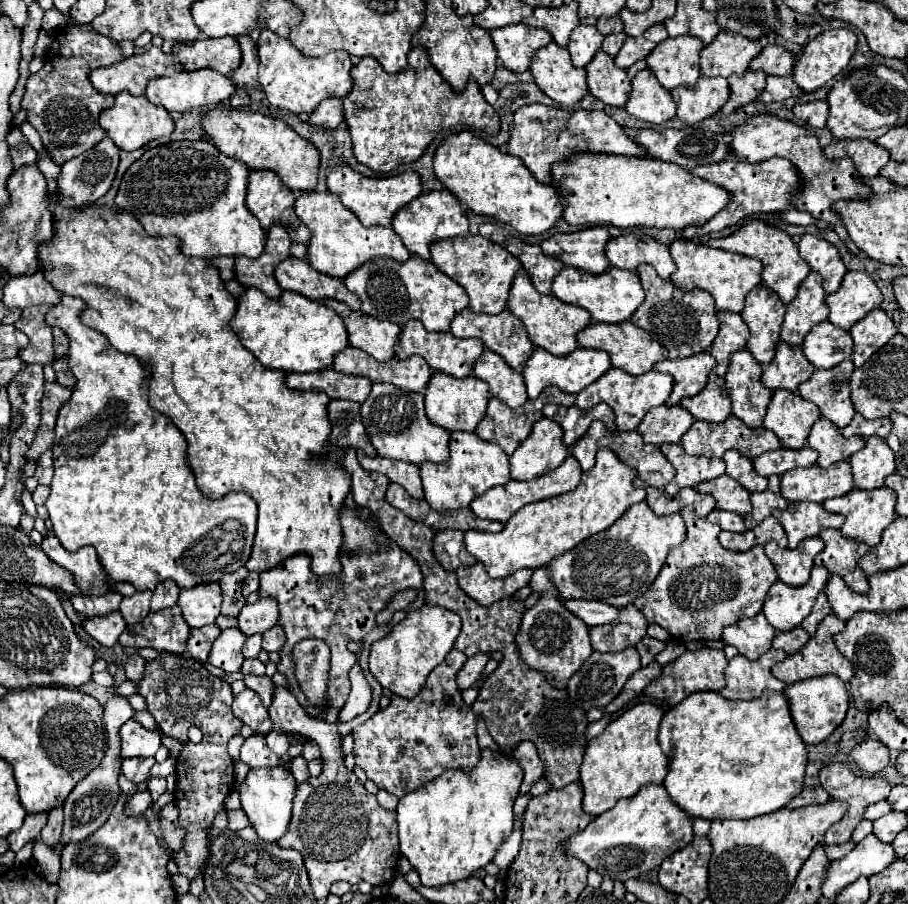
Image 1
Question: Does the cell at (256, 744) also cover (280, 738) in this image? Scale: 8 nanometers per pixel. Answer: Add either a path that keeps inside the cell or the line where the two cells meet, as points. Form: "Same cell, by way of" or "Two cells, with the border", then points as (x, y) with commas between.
Two cells, with the border (266, 736), (268, 747), (274, 753), (276, 753), (276, 755), (281, 756)

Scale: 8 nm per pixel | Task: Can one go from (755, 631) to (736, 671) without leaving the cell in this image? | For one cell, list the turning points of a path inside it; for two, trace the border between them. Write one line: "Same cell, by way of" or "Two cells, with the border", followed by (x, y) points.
Two cells, with the border (739, 655), (743, 655), (750, 661), (757, 661), (772, 648)

